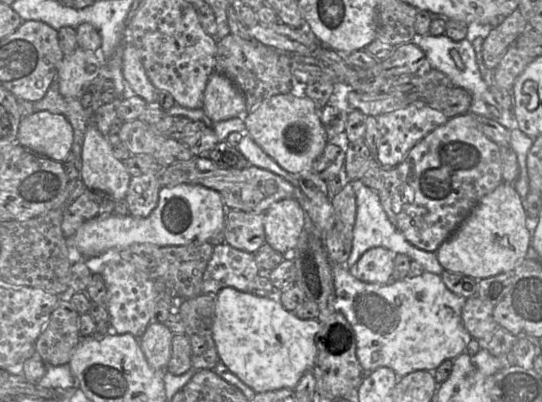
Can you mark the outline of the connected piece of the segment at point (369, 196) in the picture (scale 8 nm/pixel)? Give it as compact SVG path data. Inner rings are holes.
M342 168L338 175L336 176L342 183L351 184L356 195L356 220L353 232L353 244L350 256L346 262L347 268L351 271L356 265L360 257L368 249L373 247L384 247L395 254L405 254L411 258L411 260L421 264L425 272L430 272L441 276L443 268L439 263L437 255L435 252L428 252L421 250L413 245L411 245L400 231L393 225L393 223L388 218L386 212L384 211L382 204L380 202L379 195L373 189L365 186L361 181L355 180L351 181L345 171Z

